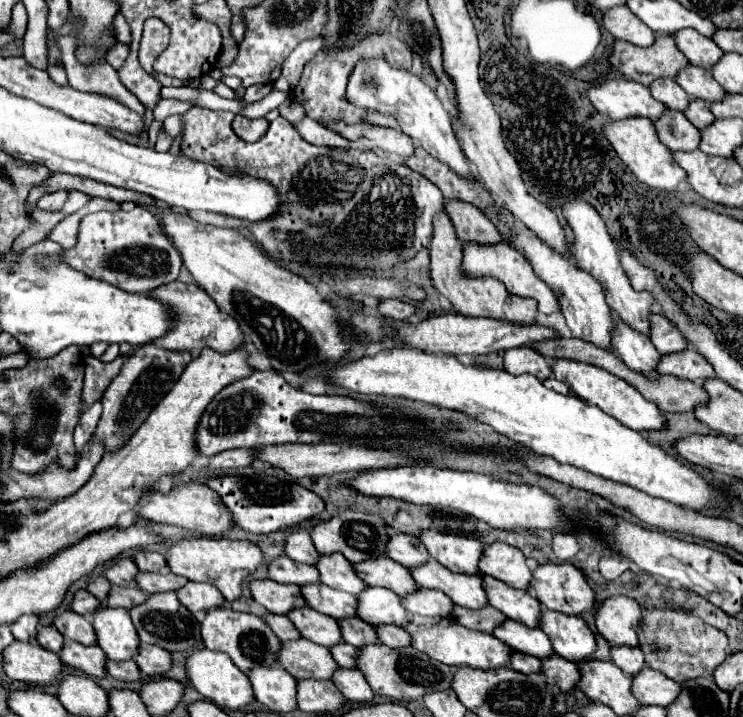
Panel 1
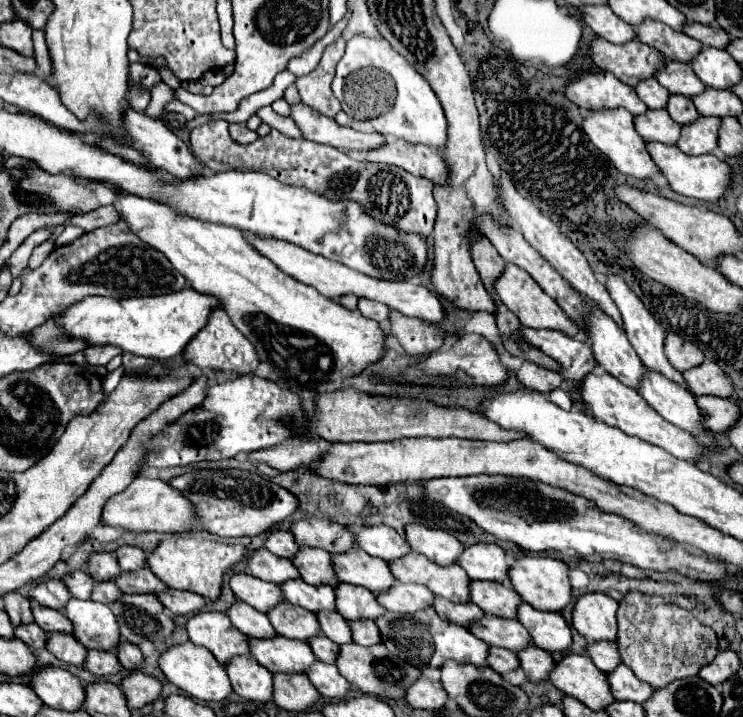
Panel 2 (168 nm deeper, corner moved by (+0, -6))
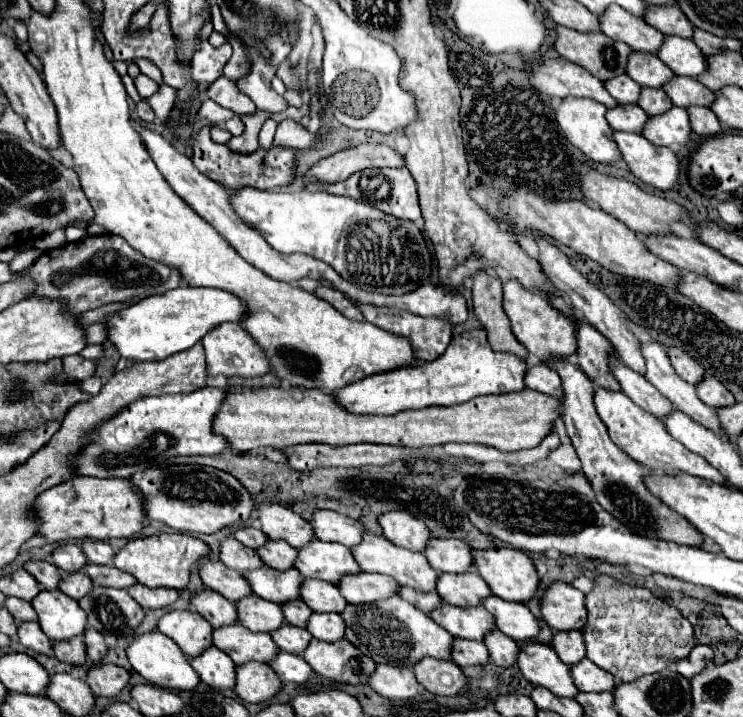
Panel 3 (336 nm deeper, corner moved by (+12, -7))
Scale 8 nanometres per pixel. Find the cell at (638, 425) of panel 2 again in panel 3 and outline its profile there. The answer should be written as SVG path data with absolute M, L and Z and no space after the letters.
M596 388L594 394L594 404L598 410L600 420L608 428L610 440L622 448L628 456L632 456L636 462L652 468L652 470L662 470L662 472L686 472L690 476L700 476L706 480L712 480L716 484L726 484L726 478L712 468L700 454L690 452L686 446L682 446L678 440L674 440L668 430L664 430L662 422L636 406L624 392L612 392L606 388Z

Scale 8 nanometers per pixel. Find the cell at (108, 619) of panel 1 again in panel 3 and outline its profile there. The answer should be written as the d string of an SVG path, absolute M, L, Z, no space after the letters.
M42 588L34 598L32 608L38 614L38 624L50 640L70 640L84 634L86 612L76 600L64 596L64 592Z

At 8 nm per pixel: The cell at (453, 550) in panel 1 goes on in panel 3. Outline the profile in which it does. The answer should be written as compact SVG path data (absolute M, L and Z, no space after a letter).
M404 510L384 512L378 516L378 524L382 526L384 536L392 544L414 552L424 552L426 542L430 538L430 530L422 520L414 518L410 512Z

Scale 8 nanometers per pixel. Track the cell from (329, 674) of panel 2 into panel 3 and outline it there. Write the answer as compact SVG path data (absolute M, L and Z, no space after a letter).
M278 652L268 666L276 672L276 676L284 682L284 684L306 684L314 672L308 664L304 664L304 660L296 654L288 654L288 652Z

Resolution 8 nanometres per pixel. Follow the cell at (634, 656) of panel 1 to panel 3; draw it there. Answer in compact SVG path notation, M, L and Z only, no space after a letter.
M572 630L572 632L554 632L550 646L558 652L560 660L564 664L576 664L586 656L584 650L584 638L580 634L580 630Z

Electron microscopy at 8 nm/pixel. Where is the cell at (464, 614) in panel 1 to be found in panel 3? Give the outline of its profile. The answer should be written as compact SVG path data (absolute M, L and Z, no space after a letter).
M400 586L400 592L398 592L400 598L408 600L410 604L414 604L418 610L430 614L440 602L440 596L436 594L436 590L432 592L420 592L420 590L414 590L414 588L408 588L408 586Z

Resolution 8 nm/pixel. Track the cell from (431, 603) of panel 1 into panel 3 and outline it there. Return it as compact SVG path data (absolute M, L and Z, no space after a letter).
M358 572L352 576L342 576L338 580L338 588L350 604L366 604L396 596L398 582L392 580L392 576Z

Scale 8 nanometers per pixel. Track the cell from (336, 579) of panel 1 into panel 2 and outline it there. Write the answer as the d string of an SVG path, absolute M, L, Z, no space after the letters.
M302 547L292 563L300 571L300 577L310 585L338 585L336 571L332 567L332 555L328 551Z

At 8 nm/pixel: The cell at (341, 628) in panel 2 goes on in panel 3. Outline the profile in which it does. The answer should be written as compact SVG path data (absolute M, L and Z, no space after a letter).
M292 600L292 604L282 604L282 612L284 620L298 628L306 628L306 620L312 614L312 610L302 600Z

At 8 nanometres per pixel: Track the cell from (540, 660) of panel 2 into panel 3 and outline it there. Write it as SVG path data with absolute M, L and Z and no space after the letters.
M492 630L492 632L484 634L484 644L490 652L490 662L494 662L496 666L508 668L508 666L516 664L518 644L510 636L504 636L500 630Z

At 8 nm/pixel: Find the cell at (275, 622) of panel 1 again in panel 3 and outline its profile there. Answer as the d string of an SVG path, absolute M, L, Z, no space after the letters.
M202 588L198 590L190 604L194 606L194 610L204 616L214 628L220 628L220 626L228 626L228 624L238 624L238 618L236 618L236 606L226 600L224 596L220 596L218 592L210 590L210 588Z

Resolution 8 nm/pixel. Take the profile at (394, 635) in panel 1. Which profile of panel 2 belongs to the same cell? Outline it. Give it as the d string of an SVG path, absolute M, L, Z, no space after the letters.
M370 619L352 621L352 623L350 623L350 629L352 629L354 643L358 643L358 645L372 647L372 645L382 643L382 635L380 635L380 631L378 631L376 623L374 623L374 621L370 621Z

